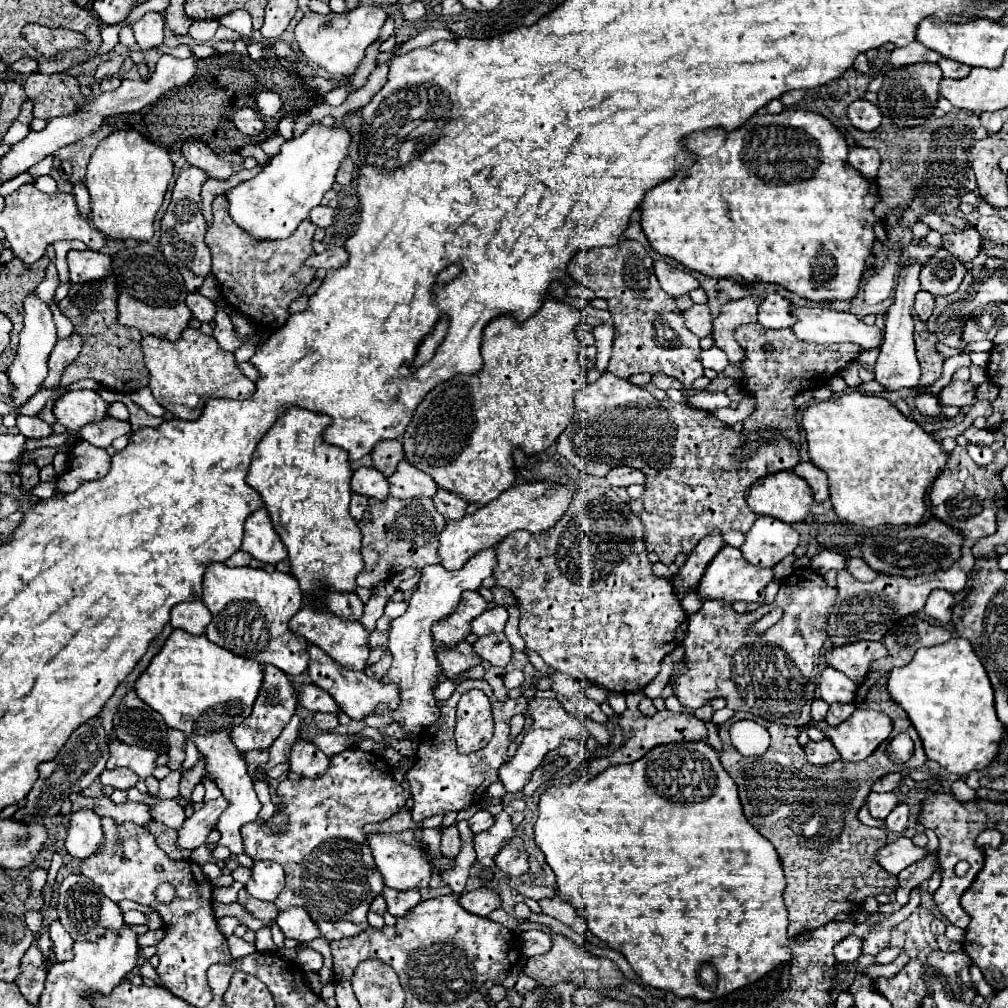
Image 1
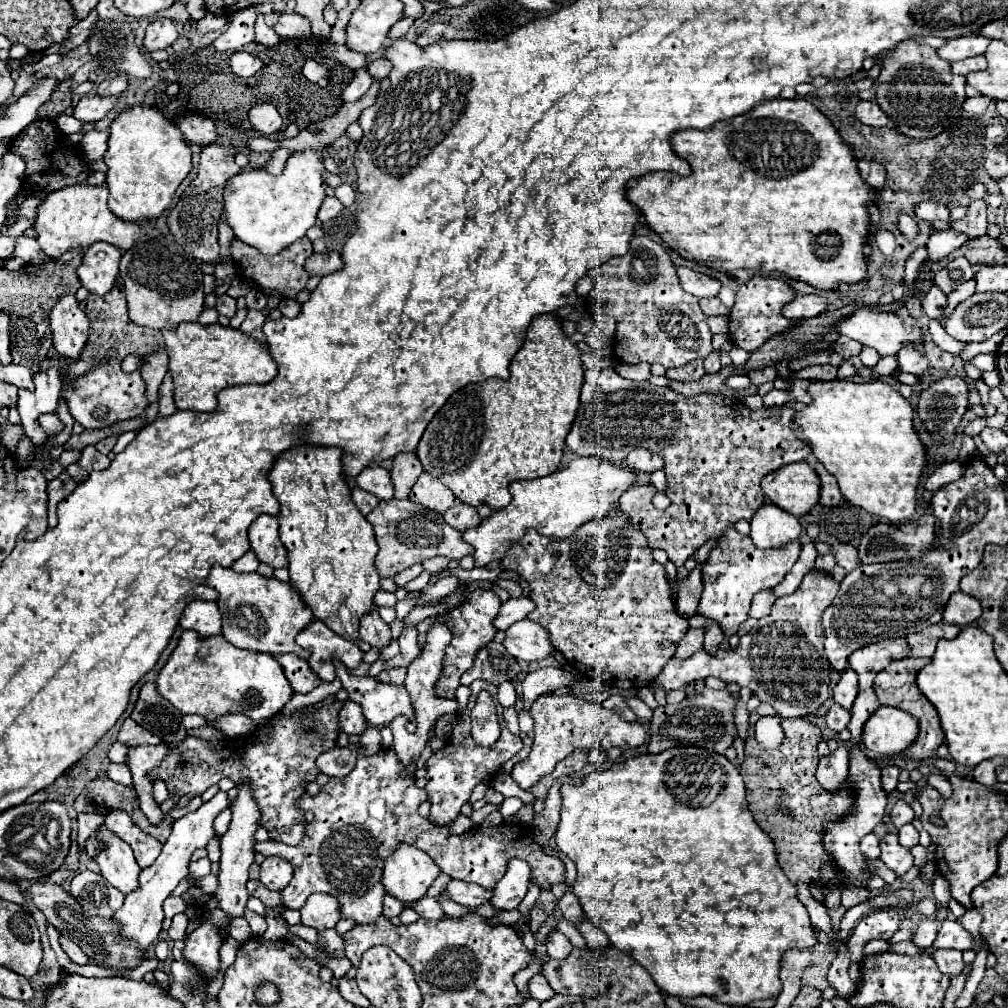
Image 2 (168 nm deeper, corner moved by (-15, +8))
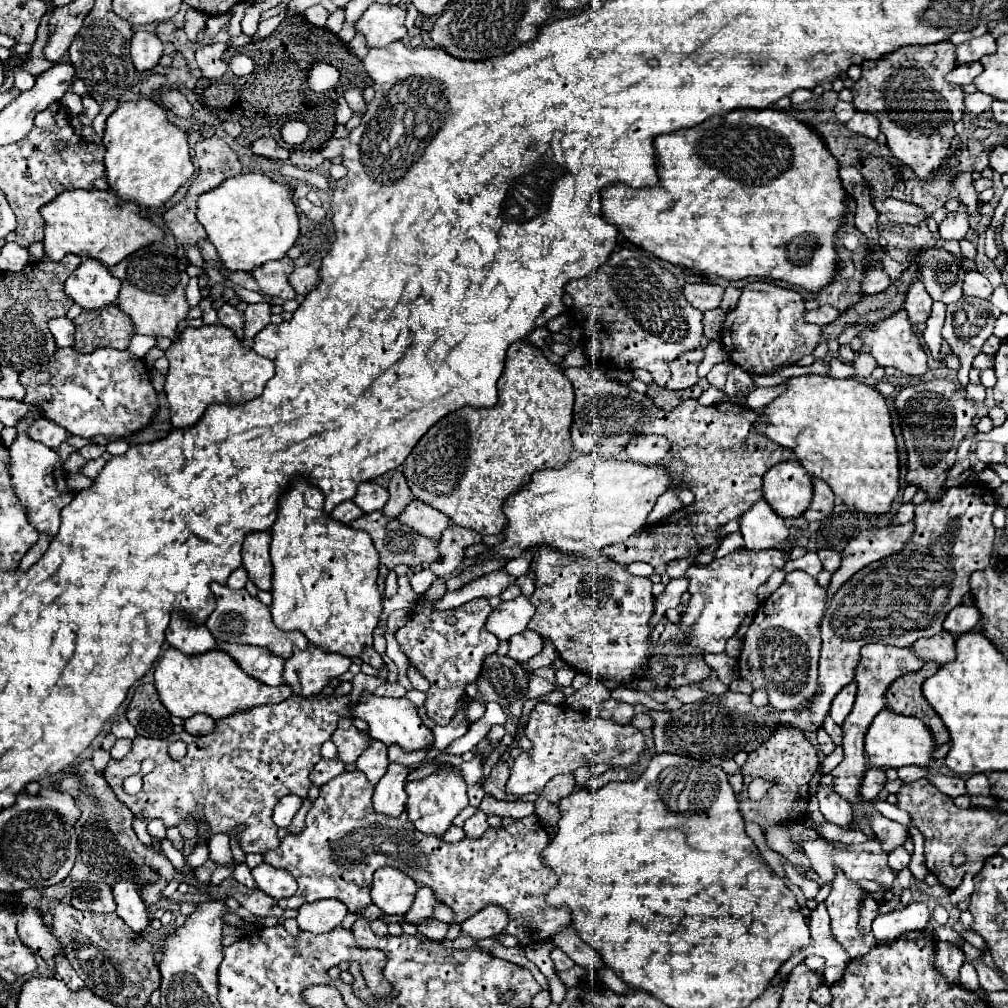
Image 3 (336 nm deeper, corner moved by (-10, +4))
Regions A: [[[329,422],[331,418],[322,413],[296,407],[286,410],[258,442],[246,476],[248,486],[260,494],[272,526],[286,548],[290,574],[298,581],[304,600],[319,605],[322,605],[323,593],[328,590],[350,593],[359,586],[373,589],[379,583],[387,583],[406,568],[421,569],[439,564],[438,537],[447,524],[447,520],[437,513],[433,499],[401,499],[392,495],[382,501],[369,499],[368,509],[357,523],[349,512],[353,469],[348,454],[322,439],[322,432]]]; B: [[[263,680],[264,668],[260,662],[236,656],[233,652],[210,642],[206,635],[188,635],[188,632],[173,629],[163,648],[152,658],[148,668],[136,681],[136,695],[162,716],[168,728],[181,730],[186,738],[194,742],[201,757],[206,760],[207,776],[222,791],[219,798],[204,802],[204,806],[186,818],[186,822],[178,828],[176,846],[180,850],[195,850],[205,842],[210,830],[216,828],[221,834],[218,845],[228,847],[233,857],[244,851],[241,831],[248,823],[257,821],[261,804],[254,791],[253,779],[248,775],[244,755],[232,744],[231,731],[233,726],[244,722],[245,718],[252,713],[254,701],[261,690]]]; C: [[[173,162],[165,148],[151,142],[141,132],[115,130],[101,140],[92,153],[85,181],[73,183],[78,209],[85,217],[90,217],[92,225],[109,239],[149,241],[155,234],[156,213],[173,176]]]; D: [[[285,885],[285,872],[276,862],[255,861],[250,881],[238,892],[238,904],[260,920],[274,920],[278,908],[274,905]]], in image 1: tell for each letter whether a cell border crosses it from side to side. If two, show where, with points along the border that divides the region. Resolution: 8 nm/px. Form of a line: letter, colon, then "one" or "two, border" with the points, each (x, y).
A: two, border (358, 523), (362, 537), (360, 552), (363, 564), (354, 581), (357, 586)
B: two, border (221, 796), (226, 804), (215, 821), (215, 827)
C: two, border (85, 181), (90, 199), (90, 216)
D: two, border (244, 889), (258, 899), (273, 902)

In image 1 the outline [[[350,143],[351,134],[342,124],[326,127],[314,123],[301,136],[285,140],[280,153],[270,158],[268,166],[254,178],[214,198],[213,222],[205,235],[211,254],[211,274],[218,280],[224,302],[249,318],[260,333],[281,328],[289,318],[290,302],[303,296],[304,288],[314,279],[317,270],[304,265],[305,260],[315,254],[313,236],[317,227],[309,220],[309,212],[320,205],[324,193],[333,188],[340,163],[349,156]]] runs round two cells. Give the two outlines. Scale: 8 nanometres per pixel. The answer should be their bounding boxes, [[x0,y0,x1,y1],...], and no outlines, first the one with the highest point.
[[227,123,351,241],[205,195,317,332]]

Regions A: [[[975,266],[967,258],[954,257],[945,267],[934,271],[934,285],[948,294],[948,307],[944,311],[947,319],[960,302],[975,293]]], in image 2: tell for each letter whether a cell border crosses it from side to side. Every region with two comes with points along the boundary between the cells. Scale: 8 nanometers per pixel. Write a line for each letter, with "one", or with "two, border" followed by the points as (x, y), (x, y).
A: two, border (974, 276), (963, 281), (948, 295)

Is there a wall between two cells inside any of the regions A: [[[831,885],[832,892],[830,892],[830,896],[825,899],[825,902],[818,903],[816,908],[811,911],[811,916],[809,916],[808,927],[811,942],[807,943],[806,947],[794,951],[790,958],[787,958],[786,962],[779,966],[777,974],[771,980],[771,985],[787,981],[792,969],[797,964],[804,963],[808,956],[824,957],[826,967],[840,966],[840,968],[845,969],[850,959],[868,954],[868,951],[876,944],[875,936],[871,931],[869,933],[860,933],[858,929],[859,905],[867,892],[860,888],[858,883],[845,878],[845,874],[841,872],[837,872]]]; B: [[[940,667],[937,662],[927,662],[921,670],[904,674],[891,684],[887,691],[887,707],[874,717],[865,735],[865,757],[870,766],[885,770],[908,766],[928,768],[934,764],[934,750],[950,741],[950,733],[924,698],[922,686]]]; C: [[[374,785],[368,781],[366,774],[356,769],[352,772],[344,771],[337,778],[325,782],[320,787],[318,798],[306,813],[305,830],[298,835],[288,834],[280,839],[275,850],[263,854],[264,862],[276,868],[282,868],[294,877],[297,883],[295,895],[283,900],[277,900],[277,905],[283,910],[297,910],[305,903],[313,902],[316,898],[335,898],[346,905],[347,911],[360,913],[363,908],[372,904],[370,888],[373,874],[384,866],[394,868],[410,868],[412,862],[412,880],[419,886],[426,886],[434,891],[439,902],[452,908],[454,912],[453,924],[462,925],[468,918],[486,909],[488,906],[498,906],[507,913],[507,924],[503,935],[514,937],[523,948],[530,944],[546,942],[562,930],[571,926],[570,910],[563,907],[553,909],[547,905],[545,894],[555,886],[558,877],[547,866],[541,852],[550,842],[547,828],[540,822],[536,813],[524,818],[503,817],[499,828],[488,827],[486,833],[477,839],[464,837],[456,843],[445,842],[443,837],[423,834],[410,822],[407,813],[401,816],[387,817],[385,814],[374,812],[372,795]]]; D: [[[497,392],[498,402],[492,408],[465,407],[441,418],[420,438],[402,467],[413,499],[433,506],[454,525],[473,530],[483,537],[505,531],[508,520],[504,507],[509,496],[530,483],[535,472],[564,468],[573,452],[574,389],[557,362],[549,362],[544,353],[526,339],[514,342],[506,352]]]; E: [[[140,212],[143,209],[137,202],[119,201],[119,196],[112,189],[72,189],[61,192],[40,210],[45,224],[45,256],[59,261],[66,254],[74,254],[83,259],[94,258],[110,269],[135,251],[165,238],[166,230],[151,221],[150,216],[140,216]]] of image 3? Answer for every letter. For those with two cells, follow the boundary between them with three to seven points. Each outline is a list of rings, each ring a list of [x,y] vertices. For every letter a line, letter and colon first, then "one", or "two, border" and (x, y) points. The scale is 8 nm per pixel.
A: two, border (825, 902), (829, 917), (830, 935), (850, 958)
B: two, border (886, 707), (903, 715), (911, 715), (921, 719), (929, 728), (937, 745)
C: one
D: one
E: one

